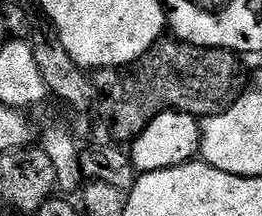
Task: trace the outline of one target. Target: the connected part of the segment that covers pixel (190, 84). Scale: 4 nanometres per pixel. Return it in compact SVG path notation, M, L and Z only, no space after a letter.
M175 37L161 38L136 63L119 69L105 69L94 75L98 111L116 141L131 141L163 111L184 111L187 115L220 115L220 107L236 95L236 79L228 83L228 71L236 75L236 59L224 51L198 49Z

